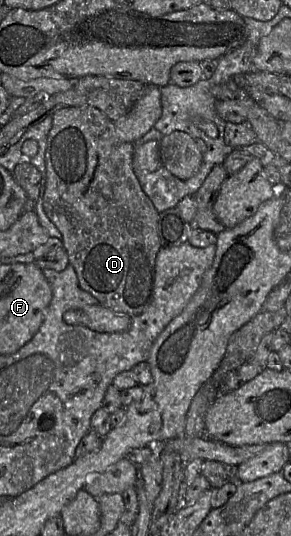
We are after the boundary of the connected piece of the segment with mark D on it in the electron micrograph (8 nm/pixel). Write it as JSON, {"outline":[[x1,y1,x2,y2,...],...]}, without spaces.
{"outline":[[82,105,60,109,53,114,47,137,43,197,44,212,62,235,63,247,80,288,95,297,103,307,131,318,141,314,152,299,155,260,162,248,157,233,159,213,135,176,133,152,134,145,123,141,114,123,97,108]]}

